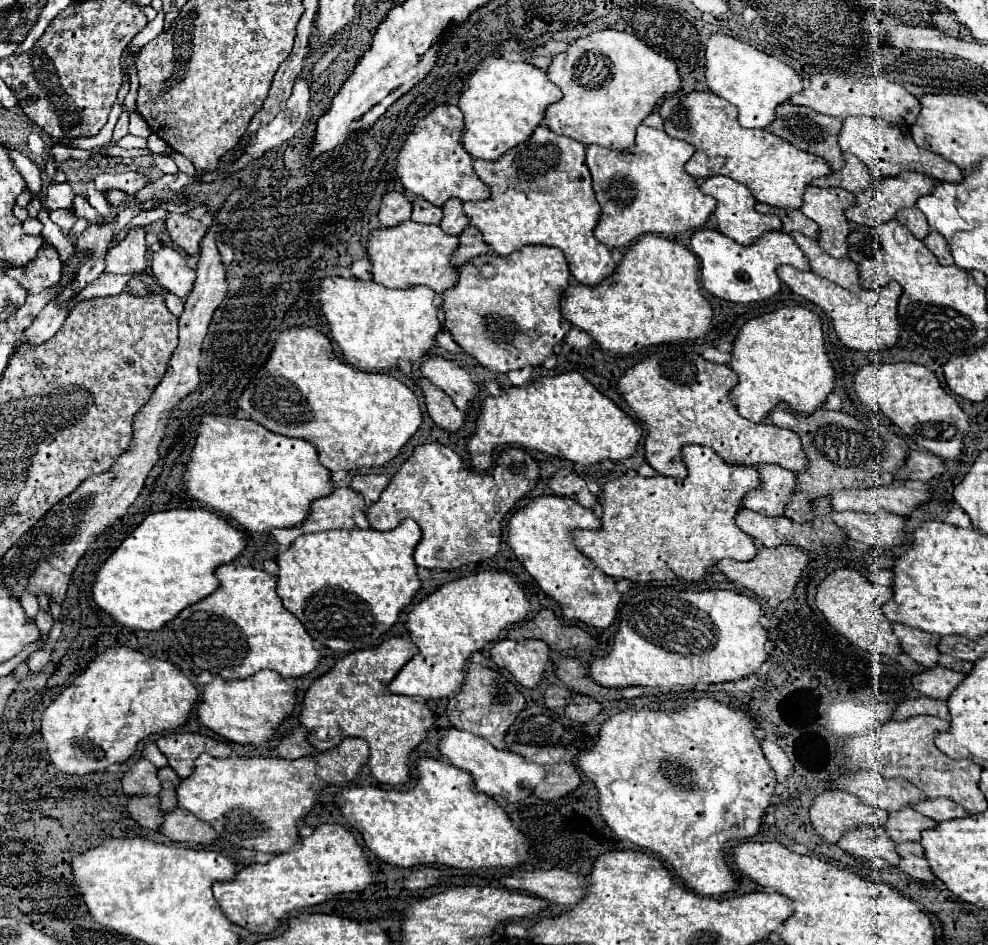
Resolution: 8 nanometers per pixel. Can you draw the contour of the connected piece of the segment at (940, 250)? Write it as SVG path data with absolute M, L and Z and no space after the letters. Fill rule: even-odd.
M931 231L923 243L935 253L935 257L937 257L937 261L939 261L941 265L953 265L951 249L949 249L949 245L945 243L945 237L943 237L943 235L939 235L937 231Z

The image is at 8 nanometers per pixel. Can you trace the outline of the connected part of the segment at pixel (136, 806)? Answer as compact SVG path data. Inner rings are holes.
M131 797L127 809L141 827L161 829L165 813L159 807L159 797Z

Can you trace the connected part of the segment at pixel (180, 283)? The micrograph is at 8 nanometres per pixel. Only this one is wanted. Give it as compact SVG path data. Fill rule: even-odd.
M161 247L161 251L153 253L151 257L151 271L163 289L181 299L189 297L189 291L195 283L195 269L189 267L181 253L169 247Z

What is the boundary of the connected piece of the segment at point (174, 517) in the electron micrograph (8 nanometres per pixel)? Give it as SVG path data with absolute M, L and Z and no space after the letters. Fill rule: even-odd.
M173 509L153 513L103 563L93 585L93 599L125 627L159 631L181 609L211 595L219 587L215 569L235 561L245 545L245 533L215 511Z

